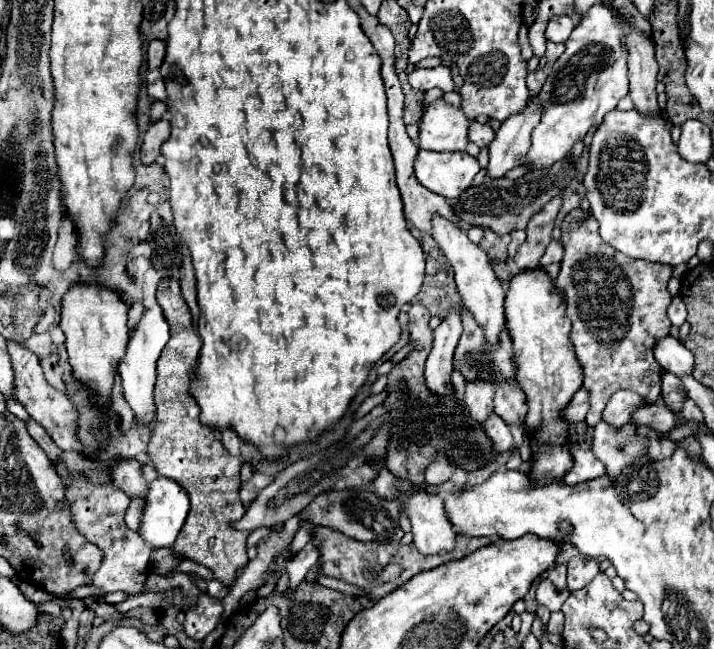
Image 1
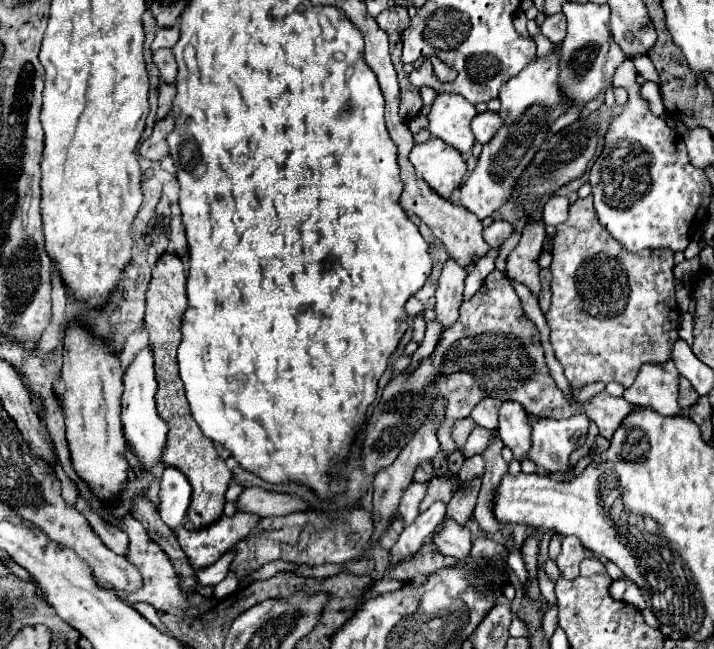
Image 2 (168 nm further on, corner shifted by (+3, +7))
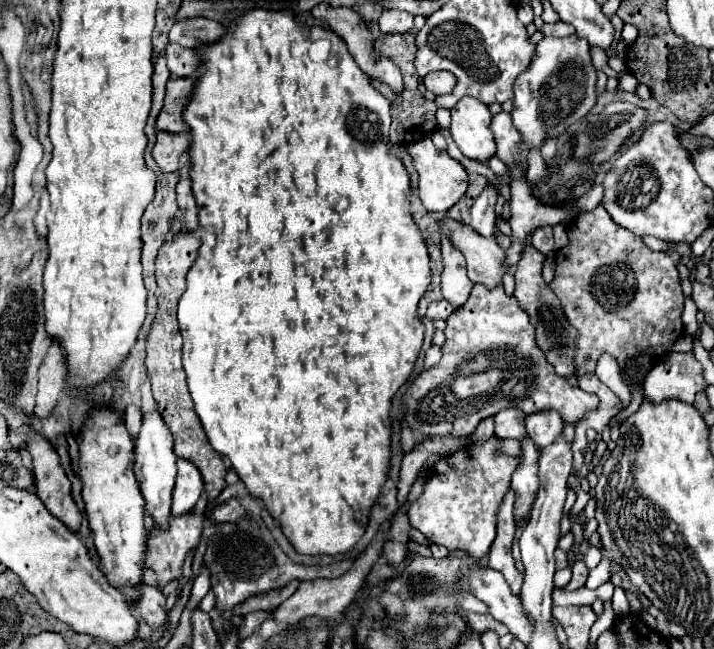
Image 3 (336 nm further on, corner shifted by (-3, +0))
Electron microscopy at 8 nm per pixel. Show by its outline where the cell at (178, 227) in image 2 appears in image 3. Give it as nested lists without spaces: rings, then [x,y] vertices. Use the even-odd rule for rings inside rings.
[[[188,163],[180,169],[180,181],[178,181],[178,187],[176,187],[176,193],[178,193],[178,205],[180,209],[184,211],[184,217],[186,217],[186,227],[184,231],[186,233],[194,233],[198,229],[198,219],[196,219],[196,203],[194,203],[194,195],[192,195],[192,189],[190,189],[190,175],[188,175]]]

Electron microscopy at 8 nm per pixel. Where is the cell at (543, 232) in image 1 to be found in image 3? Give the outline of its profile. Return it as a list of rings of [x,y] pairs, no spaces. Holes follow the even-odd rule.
[[[528,243],[524,249],[524,255],[516,267],[514,297],[518,299],[522,309],[530,315],[530,323],[536,327],[538,347],[544,351],[546,359],[554,365],[558,375],[570,377],[570,375],[574,375],[574,335],[578,331],[574,331],[566,323],[566,317],[560,307],[560,299],[554,295],[554,291],[542,279],[542,265],[544,265],[544,255],[532,243]]]

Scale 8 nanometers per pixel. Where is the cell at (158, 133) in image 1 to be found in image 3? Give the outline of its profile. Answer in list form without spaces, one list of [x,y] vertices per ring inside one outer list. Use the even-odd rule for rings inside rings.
[[[158,131],[156,145],[152,149],[152,157],[160,171],[178,171],[180,165],[180,155],[186,151],[190,145],[188,137],[184,133],[168,133],[168,131]]]

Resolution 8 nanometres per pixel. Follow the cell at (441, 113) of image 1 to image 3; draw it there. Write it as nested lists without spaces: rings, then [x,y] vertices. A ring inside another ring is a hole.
[[[464,97],[452,107],[450,133],[464,157],[484,163],[494,155],[494,137],[488,129],[490,111],[474,97]]]

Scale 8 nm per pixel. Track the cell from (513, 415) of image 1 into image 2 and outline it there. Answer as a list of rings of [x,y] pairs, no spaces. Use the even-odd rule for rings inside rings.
[[[504,402],[500,406],[500,426],[498,434],[520,462],[528,458],[530,448],[530,416],[516,402]]]

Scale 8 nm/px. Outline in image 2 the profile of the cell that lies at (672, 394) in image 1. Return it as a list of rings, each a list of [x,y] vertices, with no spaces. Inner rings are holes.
[[[680,378],[680,398],[678,398],[678,404],[680,408],[686,412],[688,408],[692,408],[696,402],[698,402],[698,394],[696,390],[692,388],[692,384],[686,380],[686,378]]]

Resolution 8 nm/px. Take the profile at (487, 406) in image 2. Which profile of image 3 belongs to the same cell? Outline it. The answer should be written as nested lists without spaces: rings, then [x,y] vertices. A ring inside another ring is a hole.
[[[500,411],[494,415],[494,435],[500,439],[522,439],[526,435],[524,419],[526,415],[522,415],[522,411]]]

